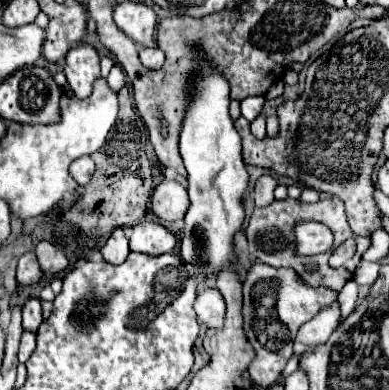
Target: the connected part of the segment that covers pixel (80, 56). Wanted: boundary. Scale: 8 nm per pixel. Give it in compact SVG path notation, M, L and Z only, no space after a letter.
M80 45L68 51L64 73L76 97L86 99L92 93L92 81L100 77L100 57L92 45Z

